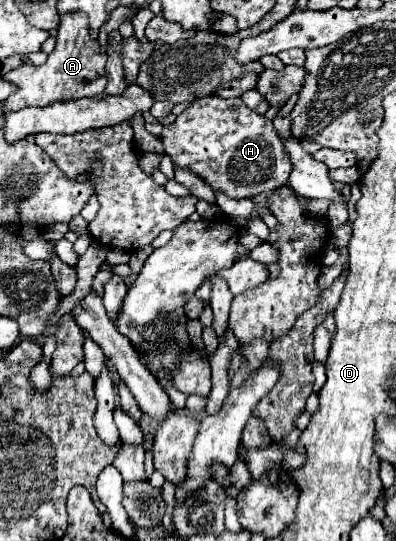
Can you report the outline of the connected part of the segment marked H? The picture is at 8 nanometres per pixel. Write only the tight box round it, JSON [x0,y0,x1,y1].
[162,96,290,198]

